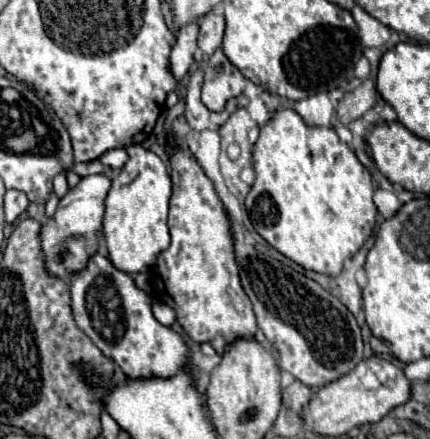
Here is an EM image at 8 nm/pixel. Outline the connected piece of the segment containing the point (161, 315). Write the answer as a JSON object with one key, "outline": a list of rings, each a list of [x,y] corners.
{"outline":[[[154,302],[154,316],[156,316],[156,320],[158,320],[160,324],[164,324],[164,326],[172,326],[172,324],[176,322],[174,310],[172,310],[170,306],[162,304],[162,302]]]}

